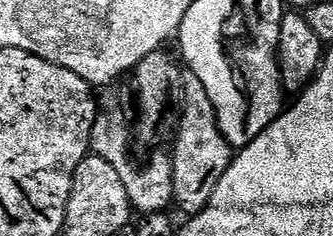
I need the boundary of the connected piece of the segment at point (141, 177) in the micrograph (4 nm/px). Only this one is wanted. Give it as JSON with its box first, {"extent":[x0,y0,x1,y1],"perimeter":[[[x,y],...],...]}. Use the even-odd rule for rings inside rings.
{"extent":[92,108,173,214],"perimeter":[[[102,108],[97,114],[97,122],[93,125],[92,152],[98,157],[107,159],[107,163],[111,163],[111,167],[119,171],[119,179],[123,179],[123,187],[127,187],[129,201],[138,214],[166,212],[173,205],[172,156],[165,151],[154,152],[150,156],[154,157],[140,169],[129,154],[129,145],[131,149],[131,125],[130,122],[129,125],[125,122],[124,111]]]}

